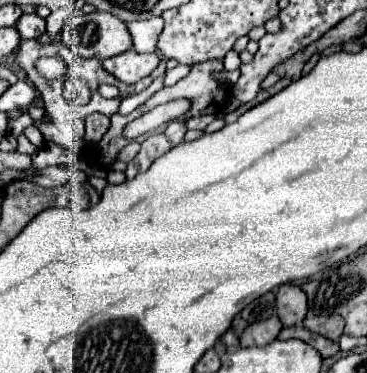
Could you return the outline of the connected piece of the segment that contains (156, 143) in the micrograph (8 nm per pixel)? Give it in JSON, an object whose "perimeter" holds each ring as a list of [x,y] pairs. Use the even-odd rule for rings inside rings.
{"perimeter":[[[156,133],[150,135],[146,141],[142,141],[142,147],[138,151],[138,155],[128,163],[126,167],[126,177],[134,179],[138,173],[148,171],[150,165],[154,163],[154,159],[158,159],[160,155],[164,155],[166,151],[170,151],[174,145],[168,141],[168,137],[164,133]]]}

